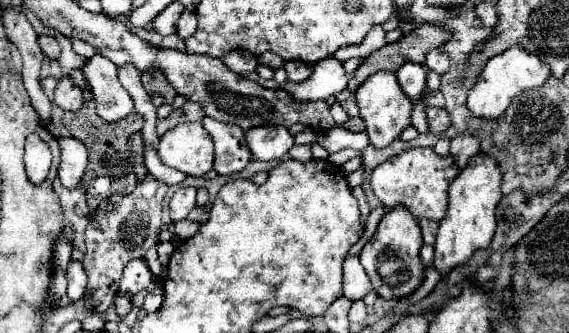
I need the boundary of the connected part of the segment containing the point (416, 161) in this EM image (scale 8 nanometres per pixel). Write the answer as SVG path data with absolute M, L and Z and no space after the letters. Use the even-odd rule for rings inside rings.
M409 149L401 155L391 157L389 161L381 163L371 173L371 189L373 193L383 201L385 207L405 207L409 209L417 219L427 217L433 221L441 221L447 211L447 187L457 177L459 167L453 161L451 155L441 157L433 149Z

